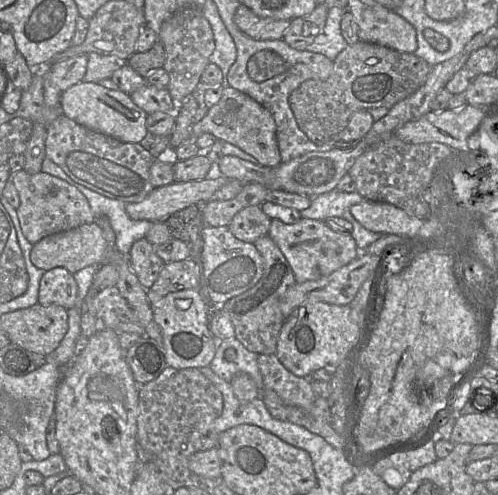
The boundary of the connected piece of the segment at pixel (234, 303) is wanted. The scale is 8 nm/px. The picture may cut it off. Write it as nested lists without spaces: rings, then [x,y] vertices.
[[[269,235],[259,237],[253,244],[263,258],[262,277],[249,290],[229,299],[221,306],[214,307],[221,308],[229,315],[235,329],[235,337],[249,351],[275,354],[278,337],[286,319],[281,311],[282,298],[296,280],[287,259]]]

